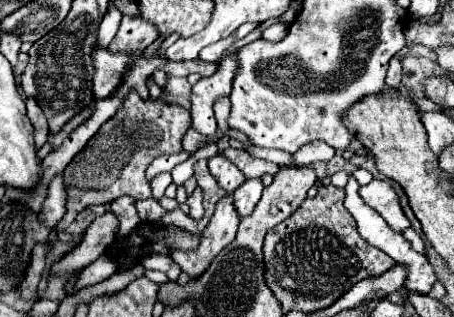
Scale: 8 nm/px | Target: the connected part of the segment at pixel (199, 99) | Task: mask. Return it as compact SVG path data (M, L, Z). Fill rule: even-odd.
M234 50L232 54L228 54L222 62L220 68L216 70L216 74L212 74L208 80L200 80L194 88L192 88L192 126L206 136L214 136L218 132L216 126L216 118L214 118L214 102L218 98L230 96L232 90L232 82L234 76L238 72L238 60L236 60L238 50Z

